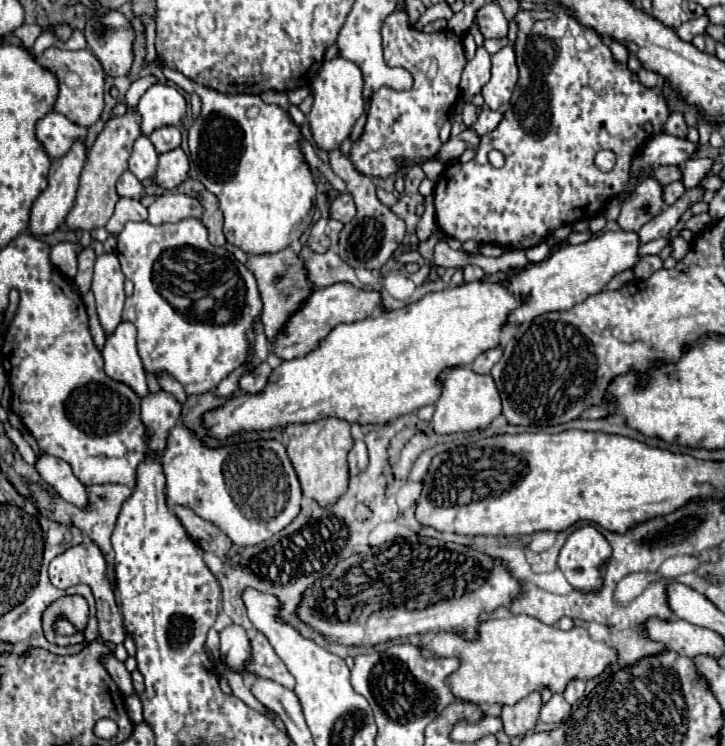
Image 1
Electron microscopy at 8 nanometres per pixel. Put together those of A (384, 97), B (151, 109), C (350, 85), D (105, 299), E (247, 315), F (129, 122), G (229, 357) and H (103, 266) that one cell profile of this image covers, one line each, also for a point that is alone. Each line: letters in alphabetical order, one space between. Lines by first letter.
A
B
C
D H
E G
F

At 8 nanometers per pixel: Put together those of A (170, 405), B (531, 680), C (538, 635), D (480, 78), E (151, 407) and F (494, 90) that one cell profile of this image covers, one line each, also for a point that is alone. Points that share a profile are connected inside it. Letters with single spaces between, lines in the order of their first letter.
A E
B C
D
F

